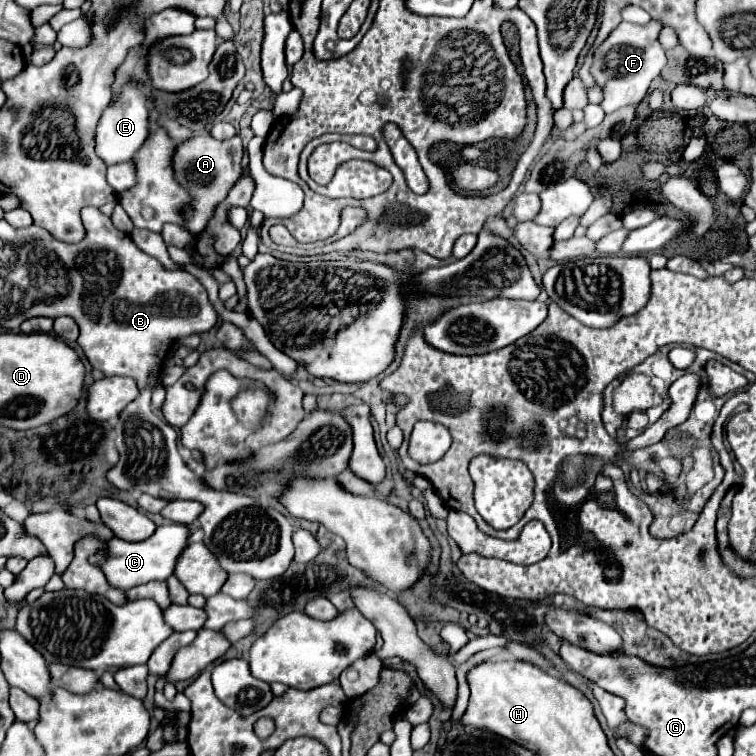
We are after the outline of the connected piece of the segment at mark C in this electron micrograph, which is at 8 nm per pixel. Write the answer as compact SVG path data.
M171 523L171 525L157 527L155 535L151 535L151 539L145 539L145 541L129 542L113 537L107 545L107 551L111 553L111 557L103 563L101 561L103 551L98 551L90 557L90 563L103 569L103 573L107 575L107 581L113 587L119 587L125 591L131 587L137 587L139 583L147 583L147 581L155 581L155 579L165 581L167 577L171 577L175 573L177 559L183 553L183 549L187 547L189 535L191 535L191 531L187 525Z

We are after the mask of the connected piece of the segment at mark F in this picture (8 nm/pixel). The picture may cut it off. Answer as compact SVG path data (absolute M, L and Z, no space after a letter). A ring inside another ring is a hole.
M651 19L647 25L637 25L637 23L627 23L623 21L609 37L607 41L595 51L595 61L593 61L593 77L597 85L603 89L603 111L613 113L621 107L641 103L643 97L647 95L647 89L651 81L661 73L661 69L667 65L665 51L659 43L659 31L663 29L661 21Z

